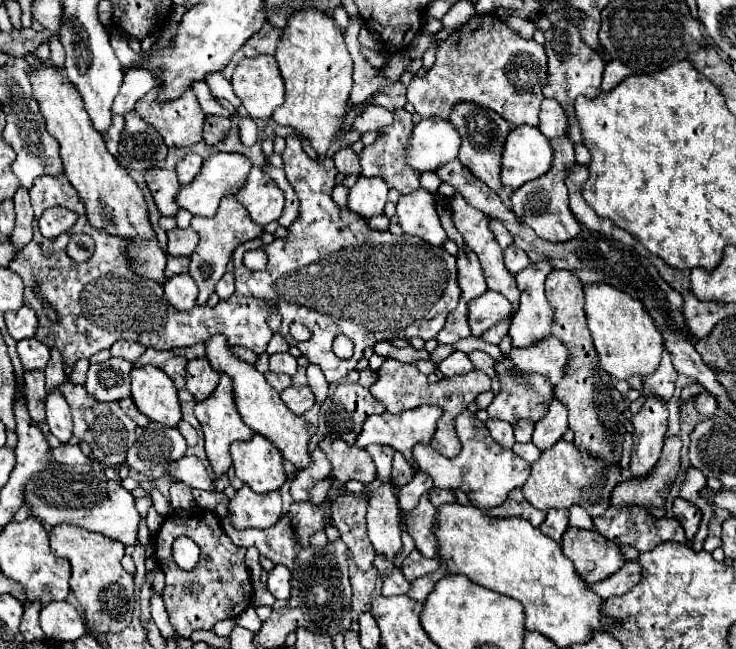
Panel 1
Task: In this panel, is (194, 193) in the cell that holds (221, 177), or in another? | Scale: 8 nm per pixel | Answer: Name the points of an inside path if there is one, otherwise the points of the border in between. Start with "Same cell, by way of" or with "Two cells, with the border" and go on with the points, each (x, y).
Same cell, by way of (212, 191)

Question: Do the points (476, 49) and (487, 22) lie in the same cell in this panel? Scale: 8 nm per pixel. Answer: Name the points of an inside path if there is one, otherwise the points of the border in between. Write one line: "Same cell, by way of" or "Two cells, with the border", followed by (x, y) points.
Same cell, by way of (480, 36)

